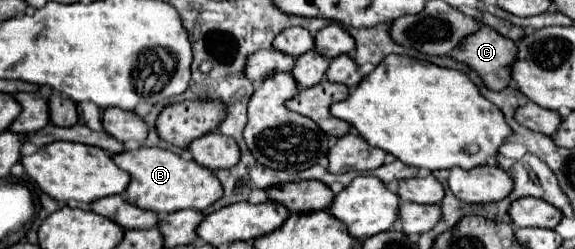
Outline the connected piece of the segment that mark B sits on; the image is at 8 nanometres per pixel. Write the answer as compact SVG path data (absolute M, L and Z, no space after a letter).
M139 147L135 151L111 155L111 159L117 163L117 167L125 169L131 175L131 181L123 193L125 201L129 201L135 207L155 211L159 215L181 209L205 211L223 195L223 187L219 185L213 171L197 165L195 161L185 161L167 149Z

